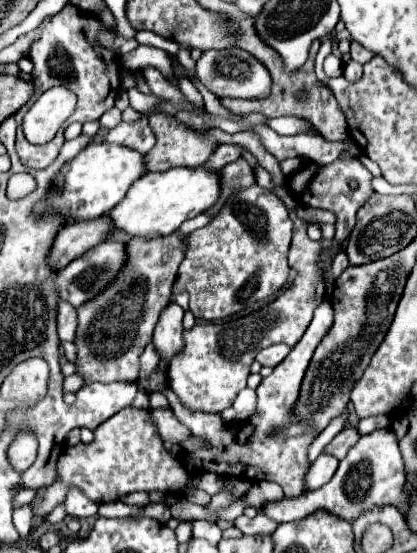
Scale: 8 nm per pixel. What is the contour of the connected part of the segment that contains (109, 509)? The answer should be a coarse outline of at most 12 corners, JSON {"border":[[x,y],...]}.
{"border":[[117,502],[99,504],[99,514],[105,518],[127,518],[143,510]]}

